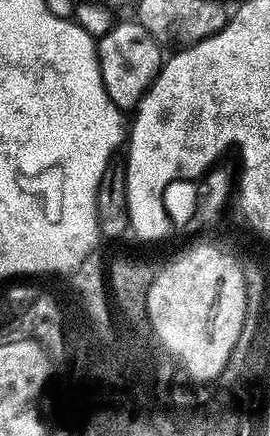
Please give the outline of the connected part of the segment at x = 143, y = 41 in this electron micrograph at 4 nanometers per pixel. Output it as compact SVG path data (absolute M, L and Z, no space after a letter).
M117 22L109 32L99 37L96 57L100 63L100 73L106 94L114 106L121 110L135 109L148 88L156 80L162 67L161 45L144 27L137 23Z

